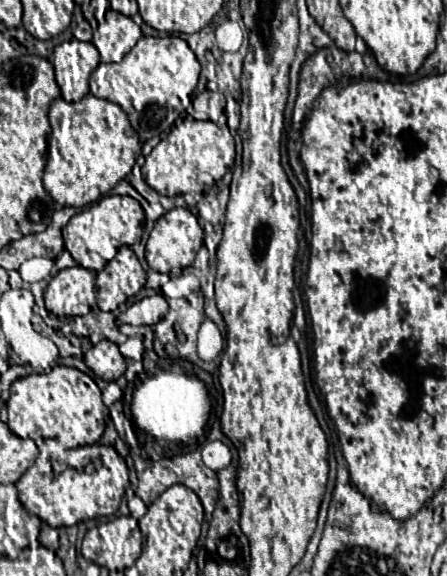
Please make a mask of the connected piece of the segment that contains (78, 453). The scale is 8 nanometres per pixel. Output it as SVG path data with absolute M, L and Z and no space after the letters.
M46 439L34 465L16 483L22 505L50 527L70 527L86 519L114 515L130 486L128 467L114 447L100 443L64 449Z

